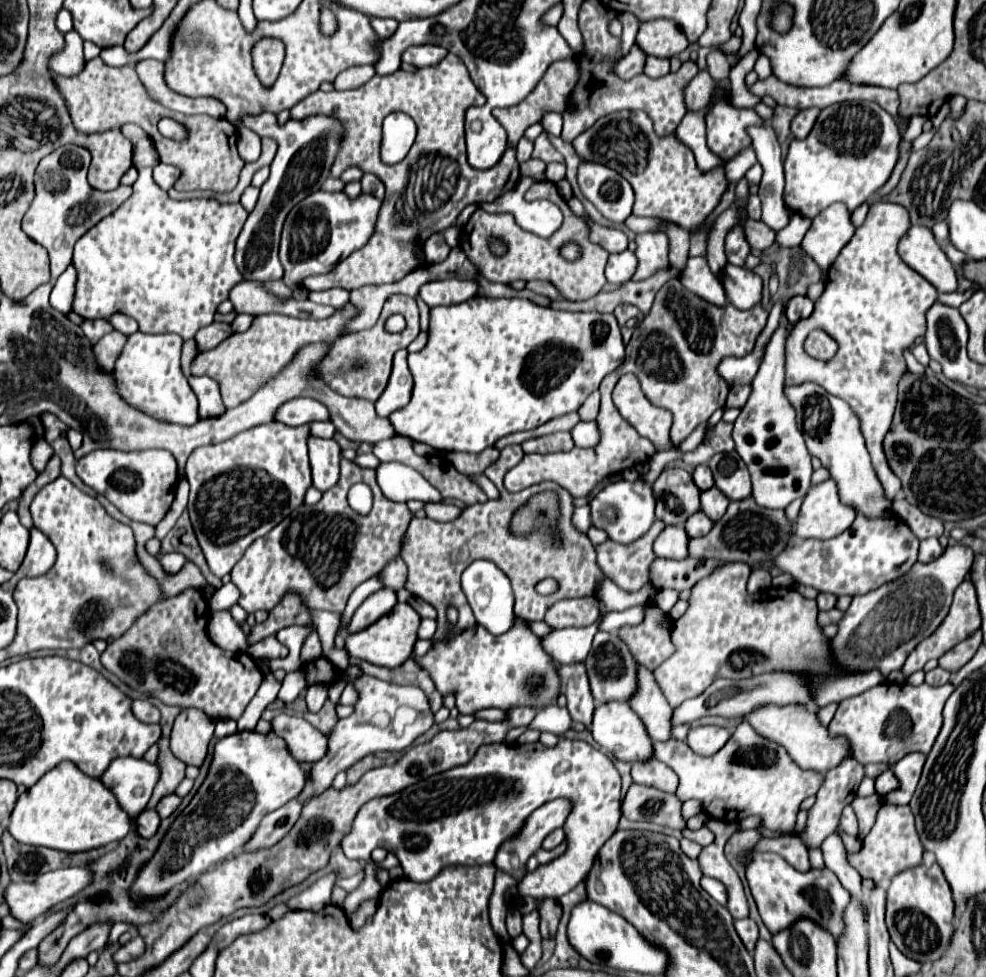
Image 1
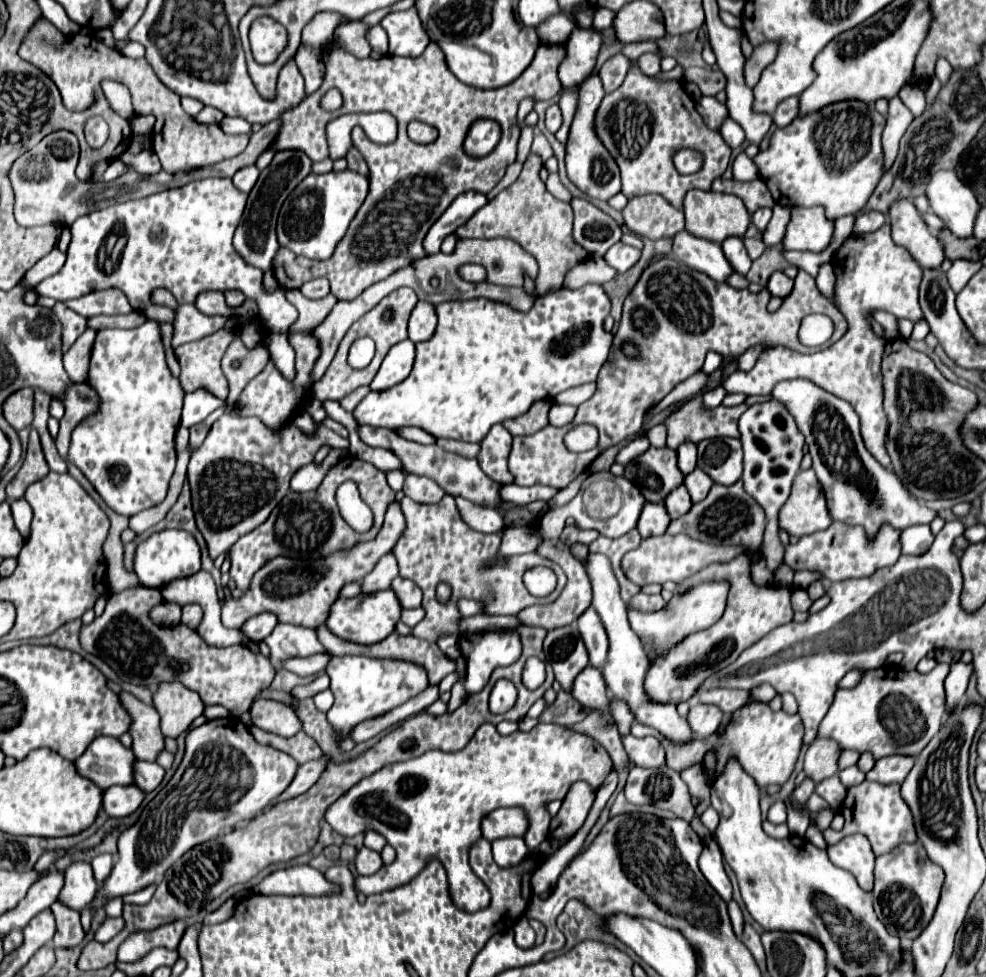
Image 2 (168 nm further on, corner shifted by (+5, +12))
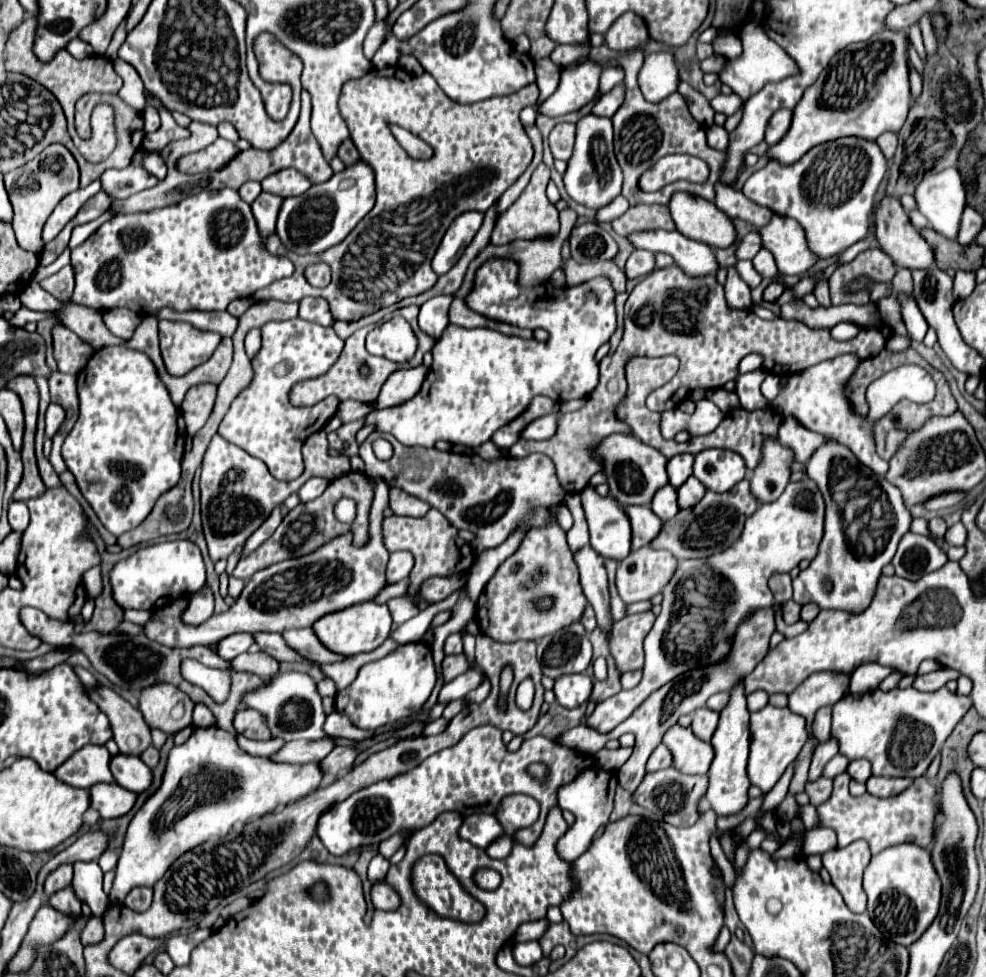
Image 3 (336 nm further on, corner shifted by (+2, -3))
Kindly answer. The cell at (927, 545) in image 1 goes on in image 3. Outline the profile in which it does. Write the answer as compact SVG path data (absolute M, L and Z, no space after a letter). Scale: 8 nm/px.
M908 531L898 543L892 565L896 567L898 577L918 581L922 575L940 569L946 561L946 553L930 537Z

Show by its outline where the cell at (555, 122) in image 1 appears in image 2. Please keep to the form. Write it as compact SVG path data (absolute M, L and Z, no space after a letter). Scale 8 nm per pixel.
M553 104L553 106L549 106L549 108L547 108L545 124L547 124L547 130L549 130L549 132L553 132L553 134L559 130L559 126L561 126L561 110L559 110L559 106L557 106L557 104Z

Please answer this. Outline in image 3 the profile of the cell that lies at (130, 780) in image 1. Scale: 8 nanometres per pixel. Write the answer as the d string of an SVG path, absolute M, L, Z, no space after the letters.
M84 745L70 759L66 759L54 775L80 789L90 789L94 783L114 783L110 775L110 753L102 745Z

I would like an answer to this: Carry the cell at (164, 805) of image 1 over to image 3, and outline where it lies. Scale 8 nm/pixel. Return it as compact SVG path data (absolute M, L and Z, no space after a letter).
M114 755L110 759L110 771L114 775L114 781L132 793L142 793L152 781L150 767L146 767L136 755Z

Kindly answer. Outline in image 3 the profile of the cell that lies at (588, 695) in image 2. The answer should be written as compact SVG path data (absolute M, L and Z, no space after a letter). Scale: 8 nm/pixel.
M586 673L560 675L554 679L556 701L564 707L578 707L590 699L592 679Z

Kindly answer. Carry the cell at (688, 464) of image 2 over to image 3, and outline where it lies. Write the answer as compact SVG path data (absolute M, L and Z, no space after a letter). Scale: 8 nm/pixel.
M690 453L670 457L666 463L670 485L678 487L678 483L684 483L692 475L692 463L694 463L694 457Z

